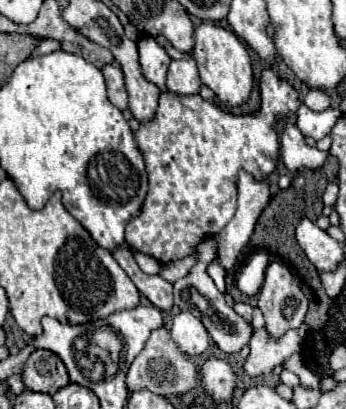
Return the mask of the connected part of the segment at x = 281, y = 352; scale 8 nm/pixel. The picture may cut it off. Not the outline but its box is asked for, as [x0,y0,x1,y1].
[243,329,303,377]

